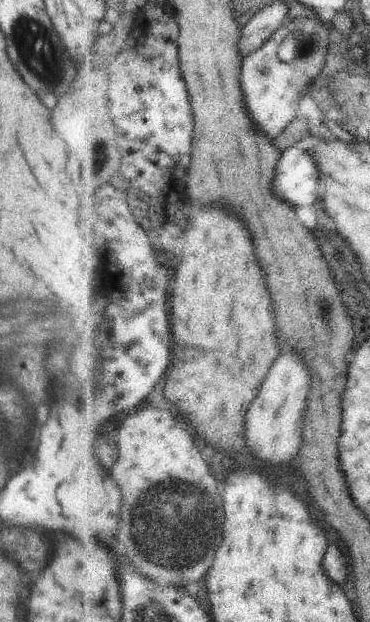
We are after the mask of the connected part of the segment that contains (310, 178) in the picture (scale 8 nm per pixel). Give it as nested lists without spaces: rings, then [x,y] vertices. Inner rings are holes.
[[[293,146],[284,154],[278,168],[276,190],[282,200],[290,200],[296,206],[312,206],[318,202],[318,166],[308,151]]]

